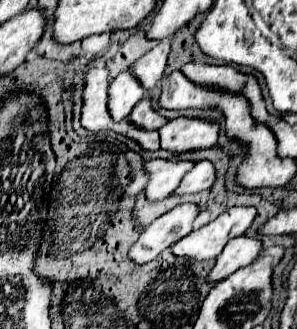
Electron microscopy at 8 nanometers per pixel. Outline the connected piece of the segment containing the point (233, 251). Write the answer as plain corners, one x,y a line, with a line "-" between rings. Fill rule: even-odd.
241,234
237,238
233,238
223,252
217,256
215,266
211,270
211,276
207,276
209,282
219,282
223,278
227,278
229,274
233,274
235,270
249,266
261,252
263,242
259,238
251,238
247,234

